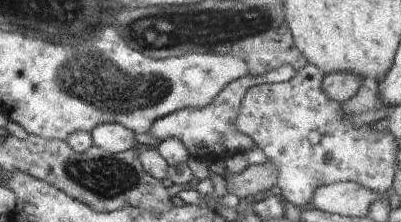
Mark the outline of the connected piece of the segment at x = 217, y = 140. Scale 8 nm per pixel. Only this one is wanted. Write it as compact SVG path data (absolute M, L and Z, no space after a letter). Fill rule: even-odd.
M281 65L259 76L251 76L248 74L247 76L227 83L207 106L203 108L182 108L168 114L159 121L155 121L147 134L158 141L168 137L175 137L175 139L179 140L185 146L188 156L203 158L209 155L209 153L213 153L213 155L217 155L219 158L225 158L234 154L243 155L254 146L249 137L235 132L232 129L232 121L236 117L243 95L252 86L287 82L296 73L297 71L293 70L291 66Z

